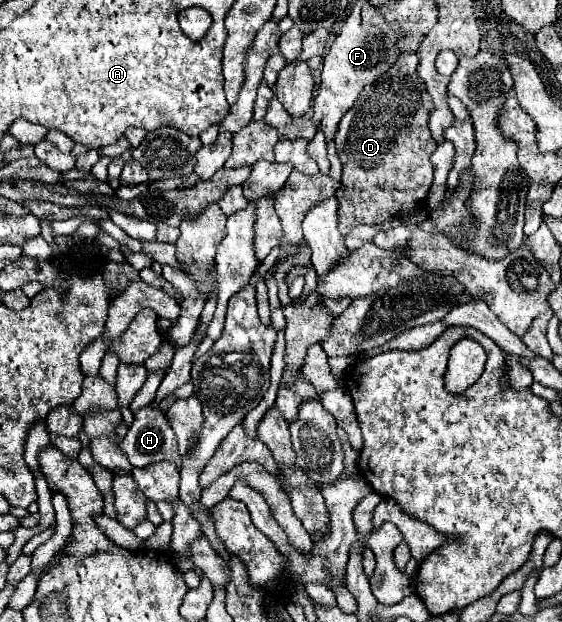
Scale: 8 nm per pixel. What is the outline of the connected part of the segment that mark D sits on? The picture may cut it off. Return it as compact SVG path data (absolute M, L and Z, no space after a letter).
M415 52L401 56L395 66L391 66L376 82L361 90L353 108L339 122L335 148L343 164L343 178L335 196L339 200L337 214L339 230L343 236L347 236L357 224L383 224L405 212L419 212L425 208L425 198L431 188L435 170L429 158L435 152L437 144L431 138L427 126L431 110L434 109L433 100L425 92L424 83L417 75L417 62L419 58Z

